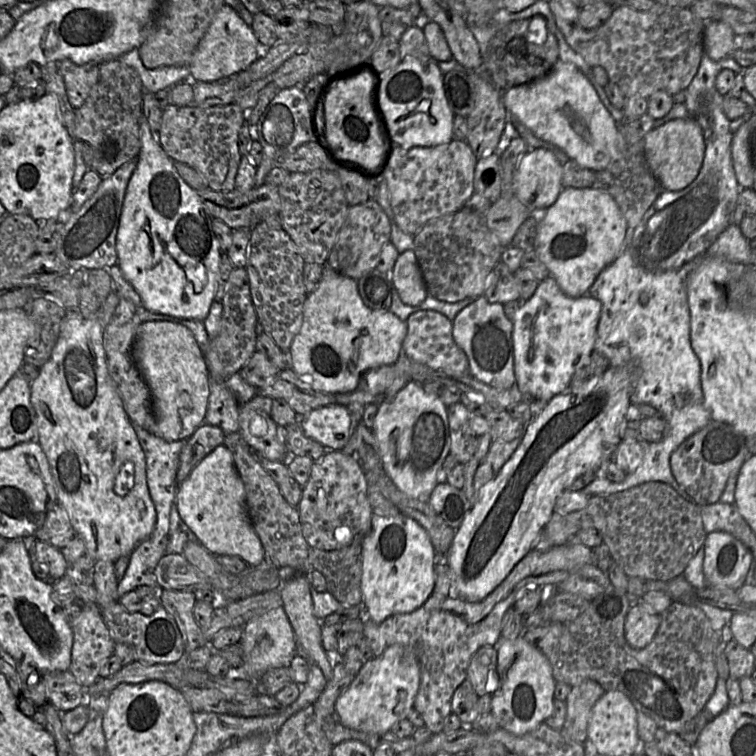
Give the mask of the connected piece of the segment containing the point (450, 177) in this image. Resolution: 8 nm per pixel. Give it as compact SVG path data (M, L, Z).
M454 138L439 146L404 149L397 145L382 177L387 181L398 227L415 236L431 219L460 210L474 193L477 161L469 144Z

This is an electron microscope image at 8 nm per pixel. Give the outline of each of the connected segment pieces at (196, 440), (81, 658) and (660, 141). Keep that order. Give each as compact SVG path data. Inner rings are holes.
M202 424L185 440L179 455L176 482L187 479L194 467L217 446L223 444L226 434L217 426Z
M97 603L87 604L71 624L73 633L69 672L83 687L91 687L100 669L114 654L115 642L101 615Z
M690 116L652 129L645 135L643 144L647 165L663 190L682 190L698 176L703 164L706 145L700 125Z

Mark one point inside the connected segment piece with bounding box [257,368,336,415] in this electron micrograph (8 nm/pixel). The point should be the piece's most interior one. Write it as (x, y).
(286, 384)

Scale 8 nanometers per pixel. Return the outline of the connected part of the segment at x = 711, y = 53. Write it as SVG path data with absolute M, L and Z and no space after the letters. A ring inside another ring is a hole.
M718 18L706 22L703 34L704 53L713 61L731 57L737 48L737 36L732 28Z

